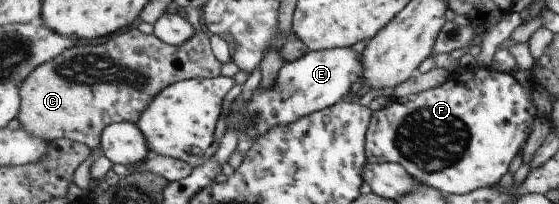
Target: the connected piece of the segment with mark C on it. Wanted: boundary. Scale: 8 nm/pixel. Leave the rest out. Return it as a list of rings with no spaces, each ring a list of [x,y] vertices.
[[[130,29],[123,34],[97,40],[93,44],[68,48],[49,64],[41,64],[21,83],[22,103],[17,120],[29,134],[44,138],[49,143],[57,139],[71,139],[89,145],[92,149],[99,148],[105,127],[113,123],[137,123],[165,88],[179,81],[212,79],[221,74],[222,63],[211,50],[209,35],[209,32],[199,32],[183,44],[170,45],[154,33],[148,35],[141,30]]]

